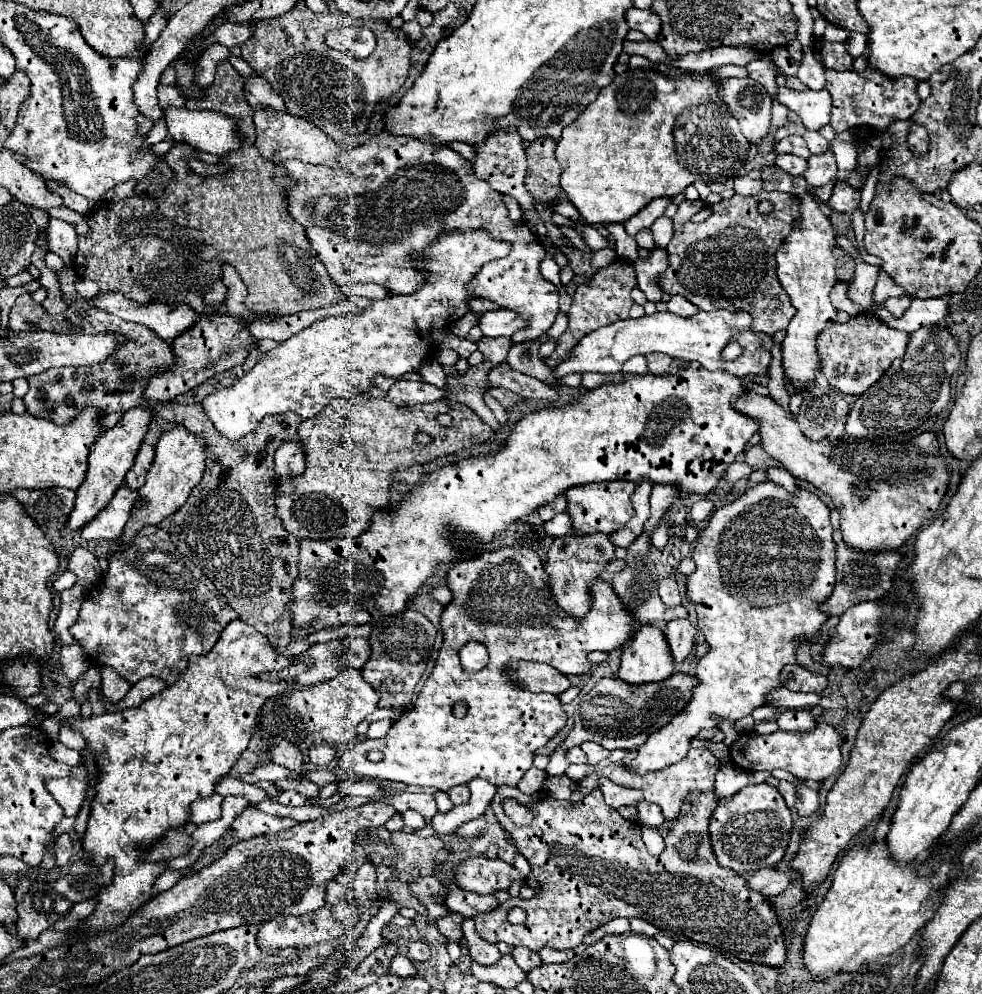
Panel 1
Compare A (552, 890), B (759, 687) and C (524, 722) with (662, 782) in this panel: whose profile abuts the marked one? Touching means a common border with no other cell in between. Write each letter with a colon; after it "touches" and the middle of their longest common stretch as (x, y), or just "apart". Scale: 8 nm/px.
A: touches (697, 791)
B: touches (658, 769)
C: apart

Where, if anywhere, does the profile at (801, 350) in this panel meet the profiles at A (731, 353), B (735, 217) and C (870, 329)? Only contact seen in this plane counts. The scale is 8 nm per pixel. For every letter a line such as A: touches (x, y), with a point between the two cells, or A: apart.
A: apart
B: touches (776, 266)
C: touches (816, 345)

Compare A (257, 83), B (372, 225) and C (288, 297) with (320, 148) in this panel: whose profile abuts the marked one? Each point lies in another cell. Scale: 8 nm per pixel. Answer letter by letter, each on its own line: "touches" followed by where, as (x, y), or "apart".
A: touches (269, 108)
B: touches (315, 164)
C: touches (255, 144)

